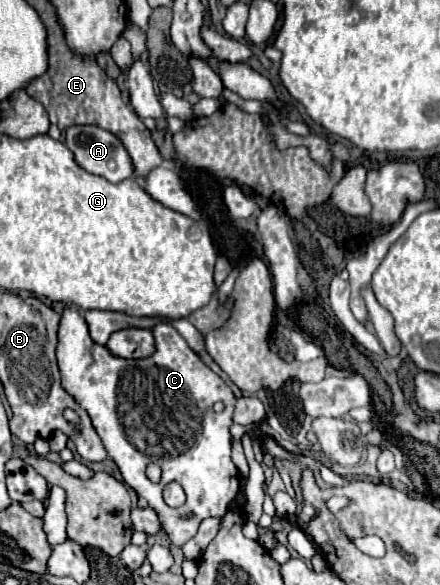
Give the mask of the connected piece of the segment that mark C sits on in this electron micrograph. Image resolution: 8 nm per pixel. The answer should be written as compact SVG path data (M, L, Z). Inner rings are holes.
M66 305L58 325L58 367L62 377L62 387L70 393L76 403L90 415L96 433L102 439L108 457L118 465L124 481L148 501L148 505L158 513L162 521L162 529L168 533L174 545L184 545L198 531L198 525L206 517L226 515L228 505L236 499L240 491L238 469L230 457L230 433L228 427L232 423L234 411L234 393L230 387L208 369L202 359L188 347L188 343L178 335L178 331L168 321L158 321L152 327L156 351L142 359L122 359L112 355L104 345L98 345L90 339L84 317L76 307ZM216 401L224 403L224 411L216 413L212 405ZM150 463L158 463L162 469L162 481L158 485L150 483L146 477L146 467ZM176 481L186 491L186 503L178 509L172 509L162 499L162 489L166 483Z

